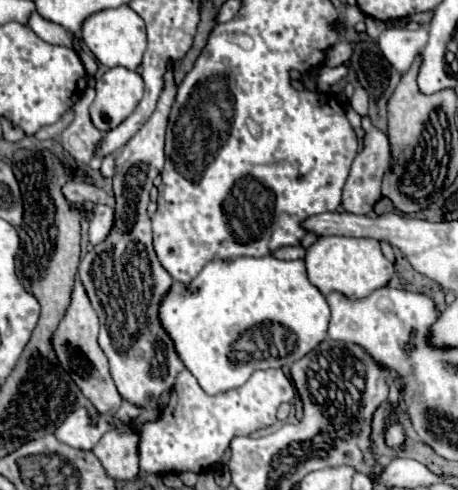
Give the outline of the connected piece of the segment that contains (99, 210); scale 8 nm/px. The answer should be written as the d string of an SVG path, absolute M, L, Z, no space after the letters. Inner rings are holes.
M96 205L92 219L90 219L90 227L88 227L88 239L92 245L98 245L106 239L106 235L110 233L114 225L114 209L106 207L106 205Z

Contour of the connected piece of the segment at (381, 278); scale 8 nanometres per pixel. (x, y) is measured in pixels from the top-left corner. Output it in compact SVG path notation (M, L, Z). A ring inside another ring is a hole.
M320 237L318 243L308 247L306 253L308 281L322 293L330 295L332 291L342 293L346 299L364 299L376 289L390 283L394 269L390 261L382 255L380 243L374 239L354 239L354 237Z

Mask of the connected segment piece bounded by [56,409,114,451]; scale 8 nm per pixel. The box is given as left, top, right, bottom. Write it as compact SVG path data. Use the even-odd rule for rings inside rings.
M76 409L56 429L56 439L62 441L62 443L66 443L66 445L70 445L70 447L86 449L88 451L88 449L92 449L98 443L98 439L108 429L112 429L112 421L114 419L110 415L100 415L98 423L90 425L86 409Z

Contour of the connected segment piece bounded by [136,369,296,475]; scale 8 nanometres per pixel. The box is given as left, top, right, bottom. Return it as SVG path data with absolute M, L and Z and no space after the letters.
M182 369L170 391L170 401L162 409L160 417L154 421L144 421L136 429L140 435L138 473L202 473L222 459L232 437L256 435L272 427L276 423L278 405L290 403L294 397L296 389L282 369L254 371L242 387L218 395L206 395L196 377L188 369Z

